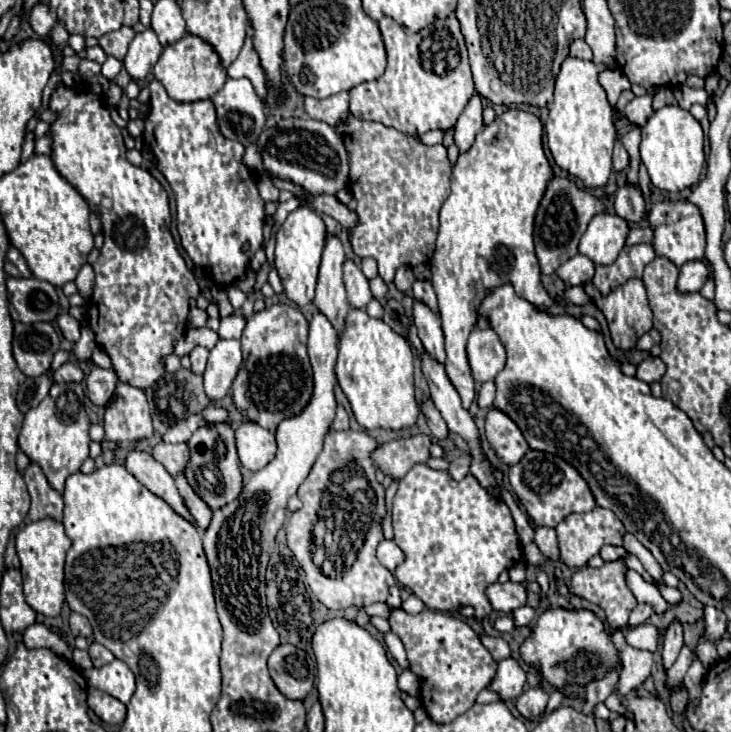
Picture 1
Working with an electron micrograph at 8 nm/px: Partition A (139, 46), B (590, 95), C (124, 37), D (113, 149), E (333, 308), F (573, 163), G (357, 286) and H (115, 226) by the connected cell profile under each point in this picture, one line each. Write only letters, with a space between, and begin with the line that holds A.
A
B F
C
D H
E
G

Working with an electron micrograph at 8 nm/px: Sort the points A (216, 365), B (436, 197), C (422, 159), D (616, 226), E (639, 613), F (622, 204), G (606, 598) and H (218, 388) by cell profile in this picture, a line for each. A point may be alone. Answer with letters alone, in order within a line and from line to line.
A H
B C
D
E
F
G

